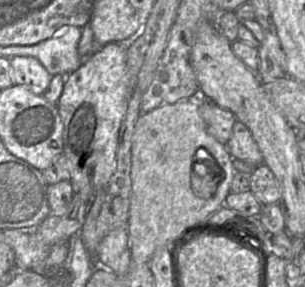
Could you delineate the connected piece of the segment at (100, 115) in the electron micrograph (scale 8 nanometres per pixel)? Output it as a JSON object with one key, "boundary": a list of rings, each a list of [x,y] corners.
{"boundary":[[[107,43],[102,49],[84,58],[84,63],[66,75],[62,94],[57,102],[63,123],[63,154],[70,171],[74,193],[92,201],[95,193],[111,179],[116,169],[116,151],[122,119],[128,103],[127,47]]]}

